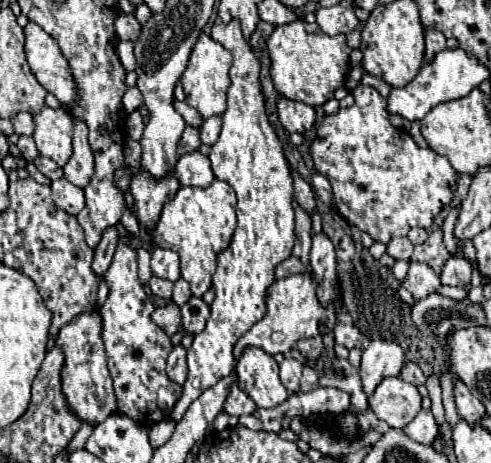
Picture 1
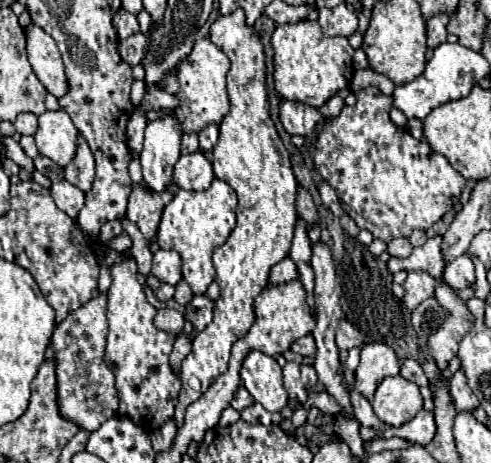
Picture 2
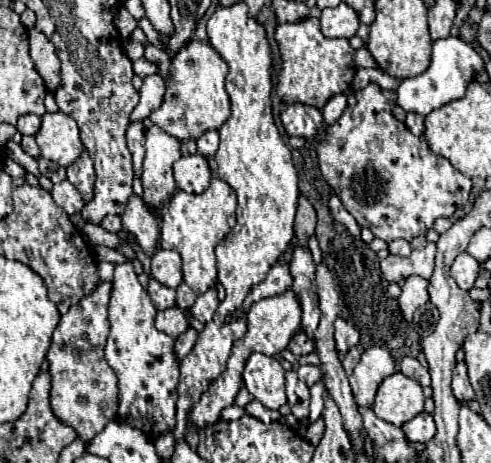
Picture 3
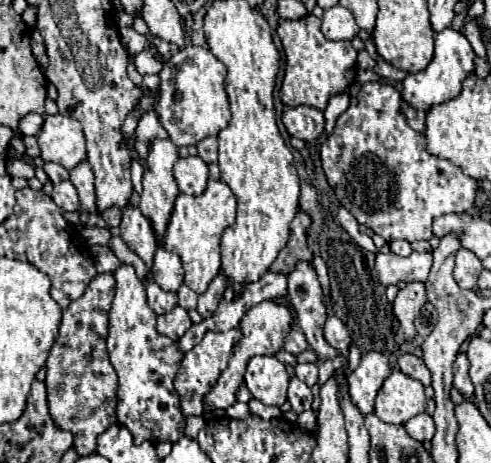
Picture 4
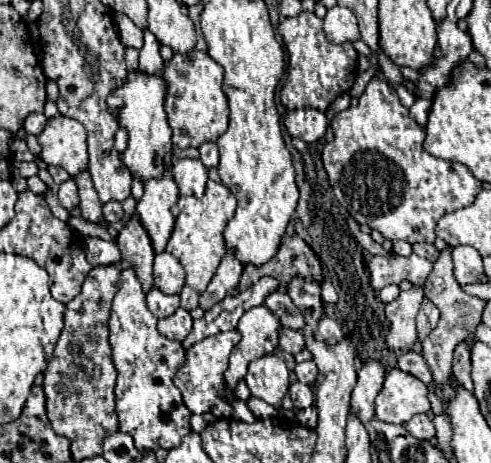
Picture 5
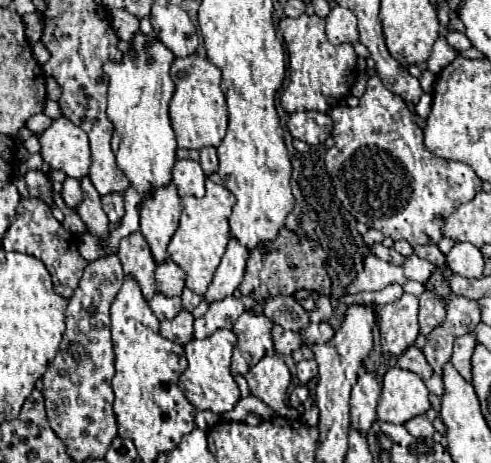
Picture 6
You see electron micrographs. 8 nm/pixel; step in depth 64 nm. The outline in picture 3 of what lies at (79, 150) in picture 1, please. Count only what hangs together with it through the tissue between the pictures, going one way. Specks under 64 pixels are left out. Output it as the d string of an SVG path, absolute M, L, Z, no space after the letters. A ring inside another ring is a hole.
M84 150L82 156L72 166L66 168L66 172L68 172L68 180L78 188L84 202L90 202L92 194L94 194L96 176L94 176L94 164L92 164L88 152Z

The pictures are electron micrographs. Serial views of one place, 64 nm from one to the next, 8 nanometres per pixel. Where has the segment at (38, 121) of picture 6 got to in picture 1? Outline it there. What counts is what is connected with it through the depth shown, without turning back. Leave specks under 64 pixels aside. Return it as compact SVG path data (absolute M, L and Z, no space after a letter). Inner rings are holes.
M20 112L12 118L12 124L14 124L14 132L16 134L24 134L24 136L32 136L34 132L34 120L32 120L32 114L28 112Z

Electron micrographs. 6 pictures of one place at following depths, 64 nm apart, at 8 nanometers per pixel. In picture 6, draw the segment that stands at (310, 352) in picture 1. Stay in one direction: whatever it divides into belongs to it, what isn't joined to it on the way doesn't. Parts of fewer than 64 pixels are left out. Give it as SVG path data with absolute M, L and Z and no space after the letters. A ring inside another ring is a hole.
M274 324L272 326L272 338L274 342L274 347L280 354L292 354L294 350L298 350L302 344L300 344L300 336L298 332L290 332L290 330L284 330L282 326Z

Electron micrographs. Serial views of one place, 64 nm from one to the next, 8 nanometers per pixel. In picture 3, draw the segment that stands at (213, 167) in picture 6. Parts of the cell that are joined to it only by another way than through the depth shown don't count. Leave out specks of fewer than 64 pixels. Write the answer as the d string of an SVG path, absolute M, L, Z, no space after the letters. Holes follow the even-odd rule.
M208 130L206 134L202 134L198 140L198 154L204 156L204 158L210 158L216 154L218 150L218 132L216 130Z

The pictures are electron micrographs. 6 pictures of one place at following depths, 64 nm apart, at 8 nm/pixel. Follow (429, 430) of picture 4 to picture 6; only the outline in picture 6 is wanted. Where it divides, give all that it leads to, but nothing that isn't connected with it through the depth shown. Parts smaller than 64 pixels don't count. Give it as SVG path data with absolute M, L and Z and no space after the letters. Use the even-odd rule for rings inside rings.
M424 414L414 416L414 418L408 420L404 426L406 426L406 430L408 430L412 436L416 436L416 438L432 438L432 434L434 434L432 422L430 422Z

